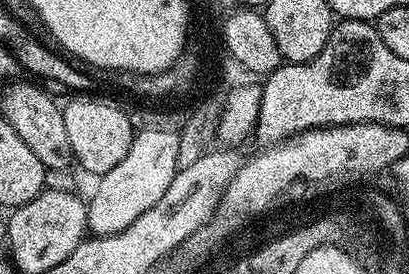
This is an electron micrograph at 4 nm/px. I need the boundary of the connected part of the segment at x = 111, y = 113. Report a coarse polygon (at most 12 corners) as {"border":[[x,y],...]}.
{"border":[[100,99],[62,107],[72,158],[93,177],[130,153],[125,108]]}

